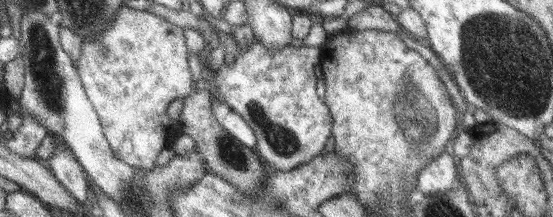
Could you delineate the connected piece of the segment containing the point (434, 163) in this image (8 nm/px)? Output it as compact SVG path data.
M448 153L442 154L442 156L432 159L430 164L417 175L415 186L425 195L453 190L463 184L458 175L456 157Z

